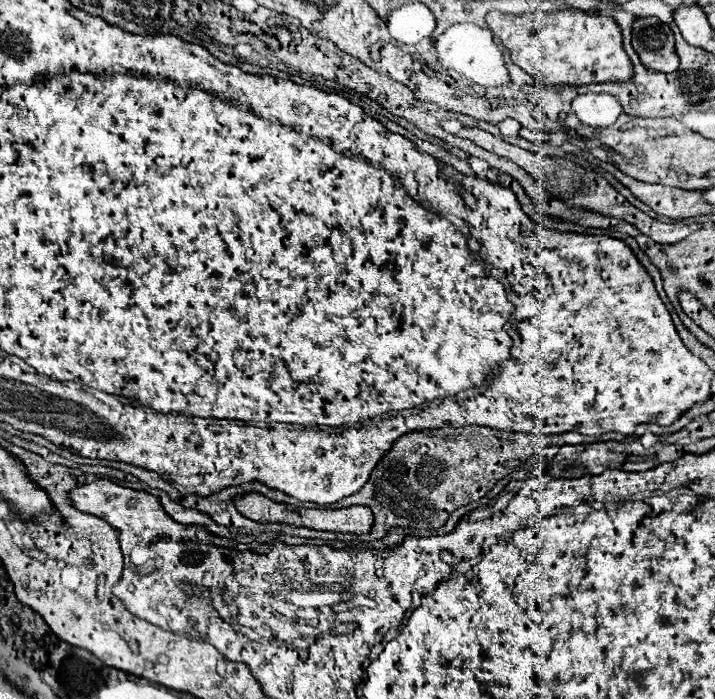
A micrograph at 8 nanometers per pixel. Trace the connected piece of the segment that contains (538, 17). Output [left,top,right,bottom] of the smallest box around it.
[486,9,634,87]

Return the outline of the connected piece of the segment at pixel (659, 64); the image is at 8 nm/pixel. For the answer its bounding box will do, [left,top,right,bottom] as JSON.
[632,17,680,73]

